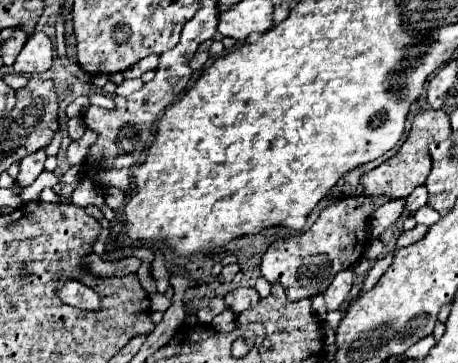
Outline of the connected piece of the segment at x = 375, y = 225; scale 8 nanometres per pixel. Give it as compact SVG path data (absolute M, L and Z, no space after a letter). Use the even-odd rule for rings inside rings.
M390 200L384 206L380 206L370 216L370 234L372 238L378 238L388 226L392 226L404 210L404 200Z

